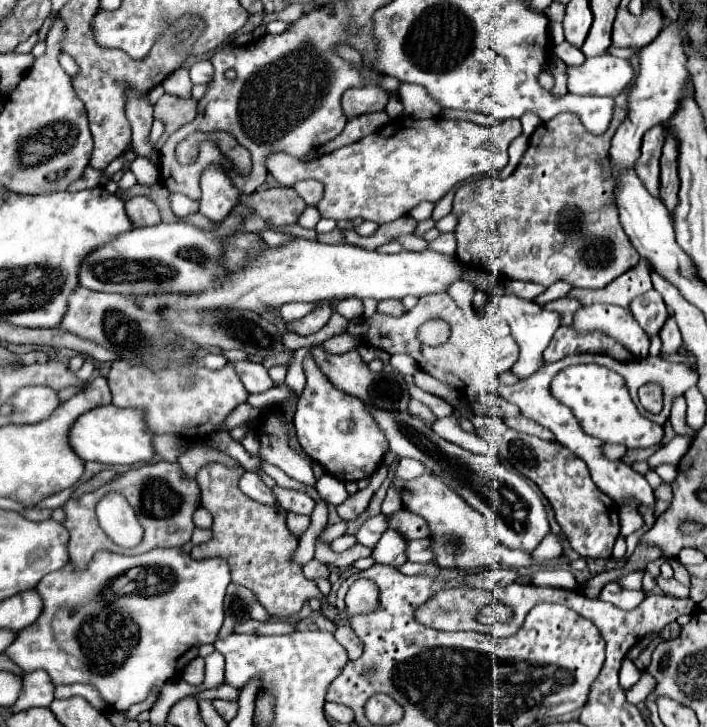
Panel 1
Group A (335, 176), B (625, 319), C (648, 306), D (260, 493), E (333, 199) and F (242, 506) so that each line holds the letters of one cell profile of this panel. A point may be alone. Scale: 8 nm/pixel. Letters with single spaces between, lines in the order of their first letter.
A E
B
C
D
F

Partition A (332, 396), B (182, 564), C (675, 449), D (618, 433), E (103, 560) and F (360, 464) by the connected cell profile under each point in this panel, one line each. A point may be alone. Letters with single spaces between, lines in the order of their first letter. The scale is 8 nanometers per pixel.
A F
B E
C
D

